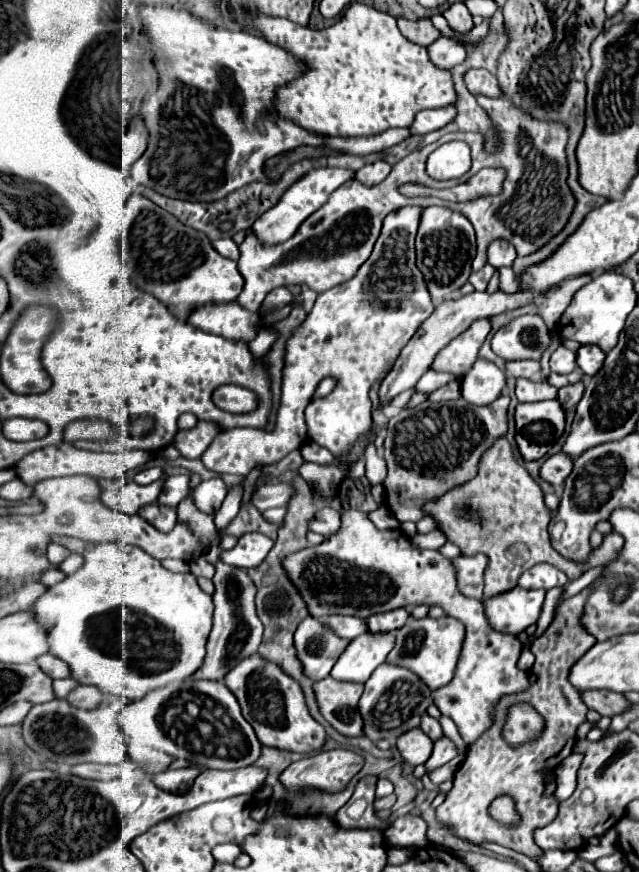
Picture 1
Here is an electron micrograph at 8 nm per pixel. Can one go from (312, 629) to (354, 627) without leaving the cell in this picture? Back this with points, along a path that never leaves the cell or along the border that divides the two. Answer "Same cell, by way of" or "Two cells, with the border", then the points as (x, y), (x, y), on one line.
Two cells, with the border (323, 619), (324, 624), (334, 634), (336, 634), (337, 637), (345, 638), (349, 641)

